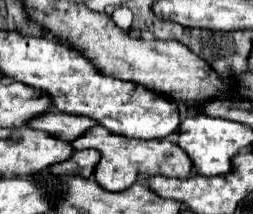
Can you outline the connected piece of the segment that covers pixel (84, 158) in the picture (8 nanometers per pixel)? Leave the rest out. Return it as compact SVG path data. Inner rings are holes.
M76 150L72 154L72 158L68 158L66 162L54 164L50 168L52 176L82 176L82 178L92 178L94 168L100 160L100 152L98 150Z

